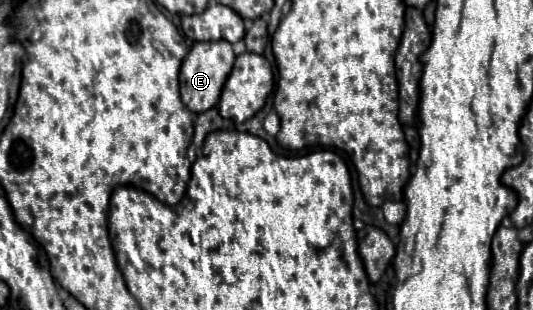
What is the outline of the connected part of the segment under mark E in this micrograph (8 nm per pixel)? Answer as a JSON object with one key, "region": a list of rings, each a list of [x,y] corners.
{"region":[[[224,39],[198,41],[192,45],[188,57],[182,61],[182,67],[180,67],[180,95],[192,113],[208,111],[218,103],[220,93],[222,93],[222,85],[224,85],[228,73],[232,71],[234,59],[236,59],[236,55],[232,51],[232,45]]]}

